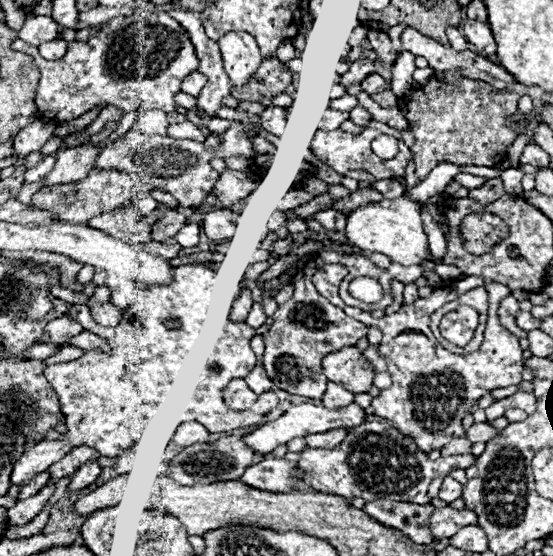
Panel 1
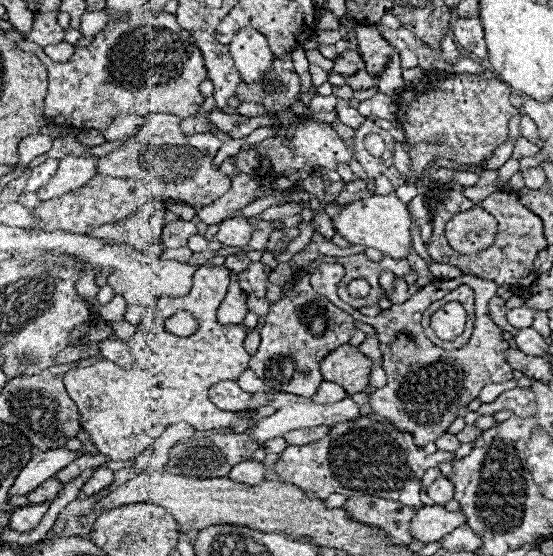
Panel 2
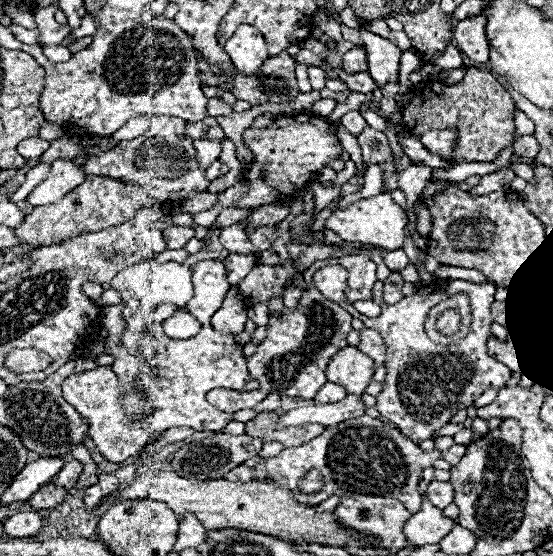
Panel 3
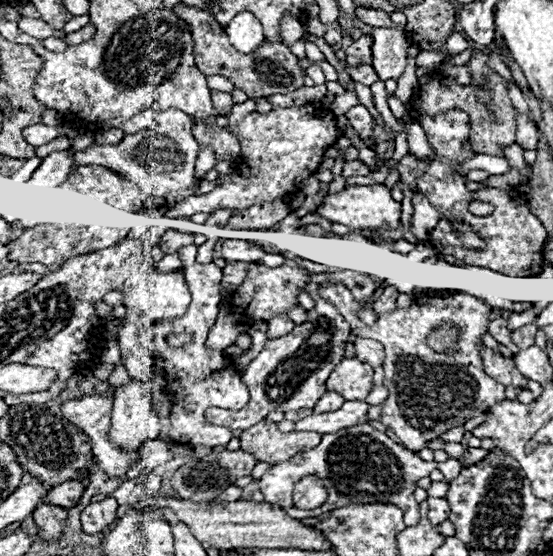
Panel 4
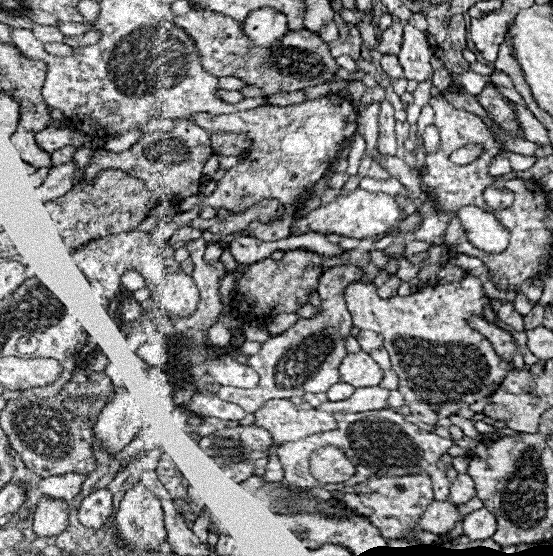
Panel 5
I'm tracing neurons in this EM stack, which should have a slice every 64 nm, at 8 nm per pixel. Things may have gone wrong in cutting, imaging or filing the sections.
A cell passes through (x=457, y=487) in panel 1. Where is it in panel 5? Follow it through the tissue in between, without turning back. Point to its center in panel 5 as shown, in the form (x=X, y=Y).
(x=464, y=488)

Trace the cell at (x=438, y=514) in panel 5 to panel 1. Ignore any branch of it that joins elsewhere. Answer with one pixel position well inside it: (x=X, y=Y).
(x=444, y=522)

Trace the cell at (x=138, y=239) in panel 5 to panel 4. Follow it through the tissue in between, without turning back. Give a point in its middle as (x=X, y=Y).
(x=55, y=325)

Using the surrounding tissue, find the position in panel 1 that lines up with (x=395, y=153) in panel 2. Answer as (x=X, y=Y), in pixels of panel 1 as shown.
(x=404, y=156)

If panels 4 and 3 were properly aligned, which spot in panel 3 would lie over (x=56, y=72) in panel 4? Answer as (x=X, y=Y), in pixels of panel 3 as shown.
(x=54, y=83)

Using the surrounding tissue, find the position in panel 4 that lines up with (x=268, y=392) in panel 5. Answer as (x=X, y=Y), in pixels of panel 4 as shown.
(x=256, y=412)

